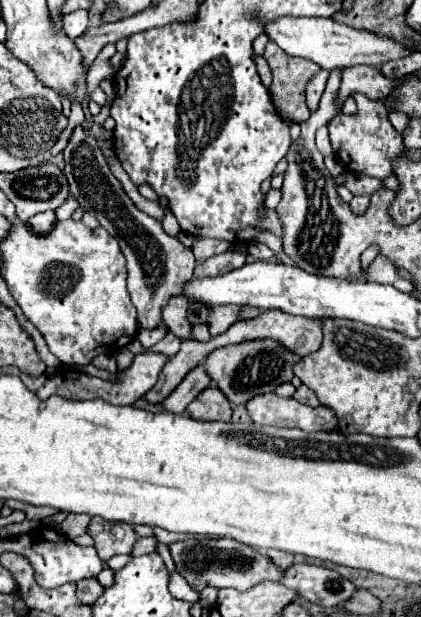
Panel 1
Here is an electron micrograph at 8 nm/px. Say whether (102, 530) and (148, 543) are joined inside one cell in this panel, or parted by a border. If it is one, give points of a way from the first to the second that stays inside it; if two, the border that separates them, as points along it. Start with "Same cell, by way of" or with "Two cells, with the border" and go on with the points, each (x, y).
Two cells, with the border (130, 556), (135, 541), (138, 539), (138, 537)

